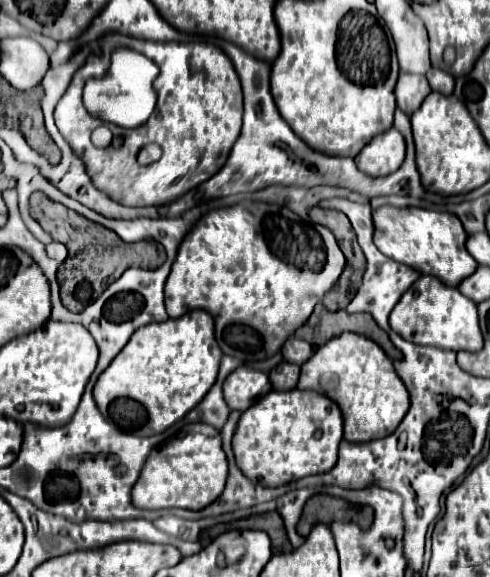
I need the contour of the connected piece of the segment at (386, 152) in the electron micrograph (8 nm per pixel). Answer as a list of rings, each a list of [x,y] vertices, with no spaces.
[[[388,129],[386,133],[374,137],[358,155],[356,165],[362,173],[370,177],[384,177],[386,173],[394,173],[400,169],[404,161],[404,137],[398,129]]]

